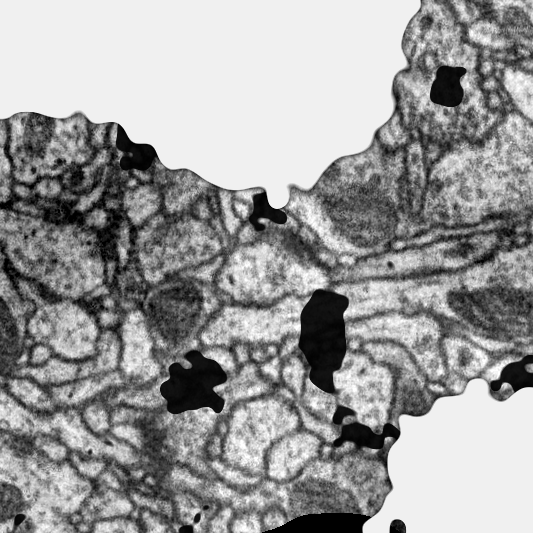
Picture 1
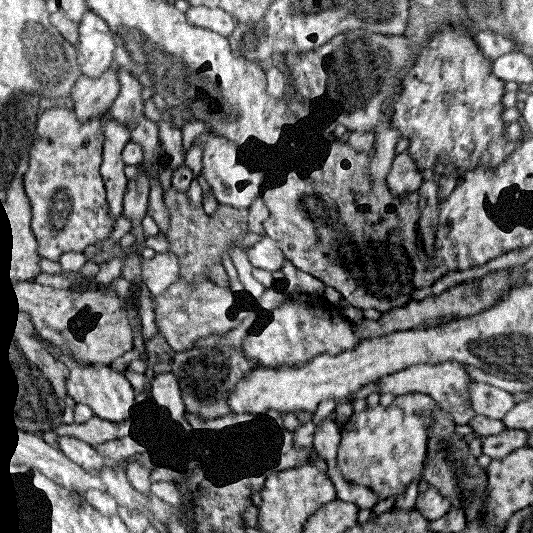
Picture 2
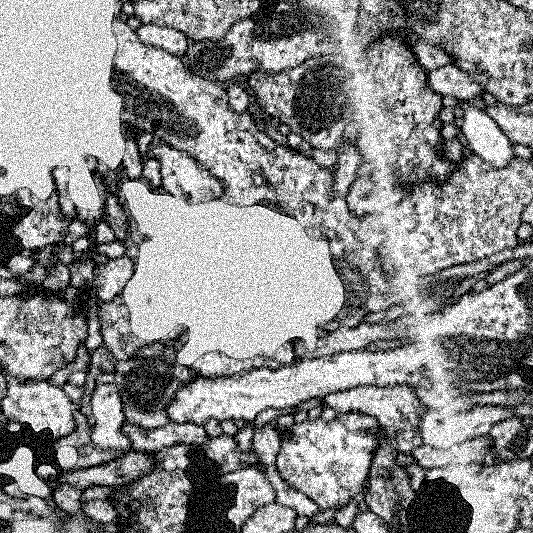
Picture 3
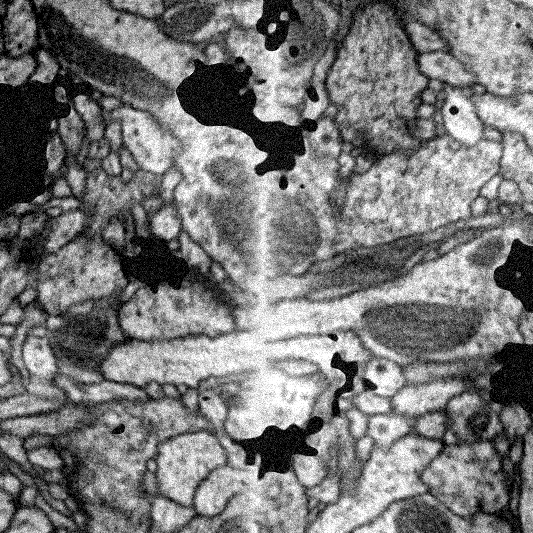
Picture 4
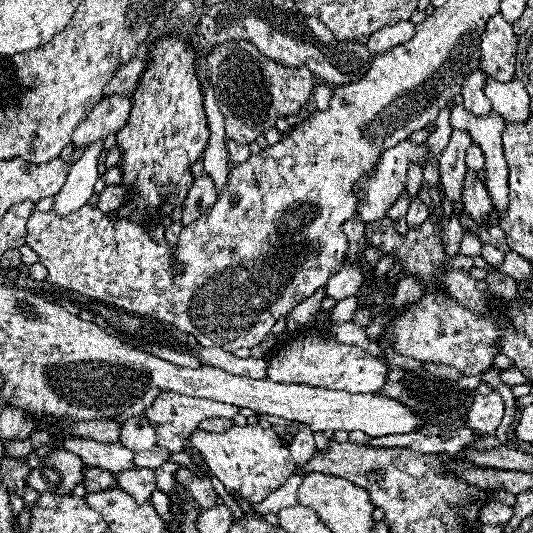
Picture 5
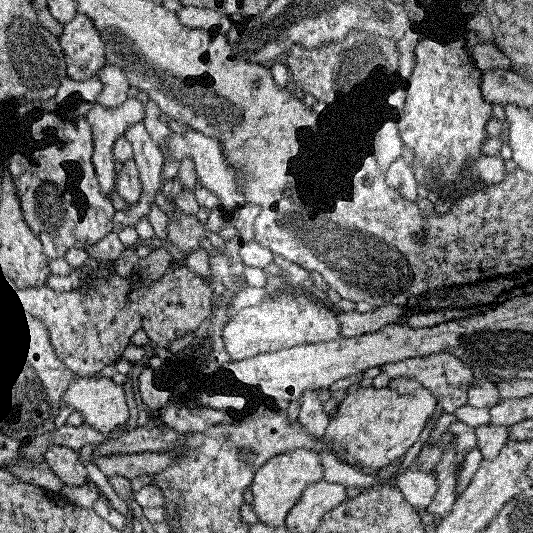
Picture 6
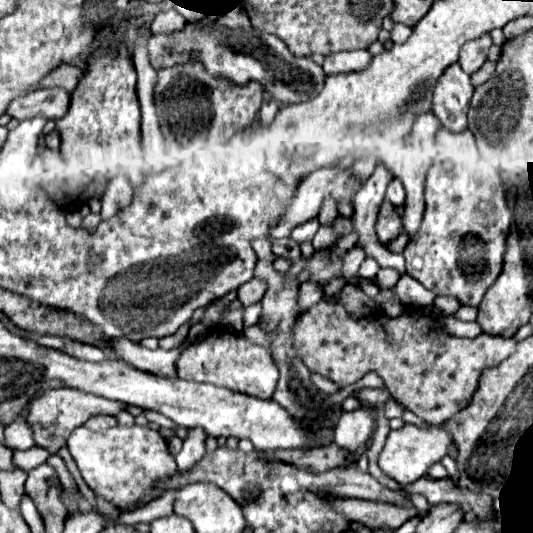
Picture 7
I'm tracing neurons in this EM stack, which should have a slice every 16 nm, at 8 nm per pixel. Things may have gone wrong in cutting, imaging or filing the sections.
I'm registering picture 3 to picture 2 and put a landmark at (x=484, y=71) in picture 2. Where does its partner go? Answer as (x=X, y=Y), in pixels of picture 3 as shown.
(x=421, y=83)

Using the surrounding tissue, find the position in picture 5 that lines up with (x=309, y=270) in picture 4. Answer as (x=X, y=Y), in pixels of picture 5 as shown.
(x=196, y=341)

